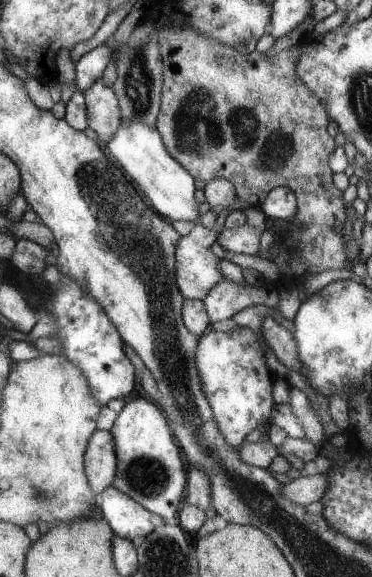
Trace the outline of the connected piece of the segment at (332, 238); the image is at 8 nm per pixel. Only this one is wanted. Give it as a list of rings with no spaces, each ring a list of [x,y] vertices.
[[[190,25],[174,29],[160,27],[160,55],[163,63],[161,109],[156,128],[166,151],[200,181],[216,177],[228,179],[234,185],[236,196],[244,199],[250,208],[261,208],[266,195],[279,186],[288,187],[294,193],[298,211],[292,219],[292,227],[277,231],[284,239],[290,239],[298,253],[288,261],[286,274],[289,281],[301,285],[314,273],[347,267],[349,259],[344,249],[343,236],[346,213],[342,191],[335,188],[333,172],[328,159],[335,149],[334,137],[327,131],[330,115],[322,101],[302,83],[296,73],[299,44],[282,51],[242,54],[234,47],[226,47],[216,39],[208,39]]]

